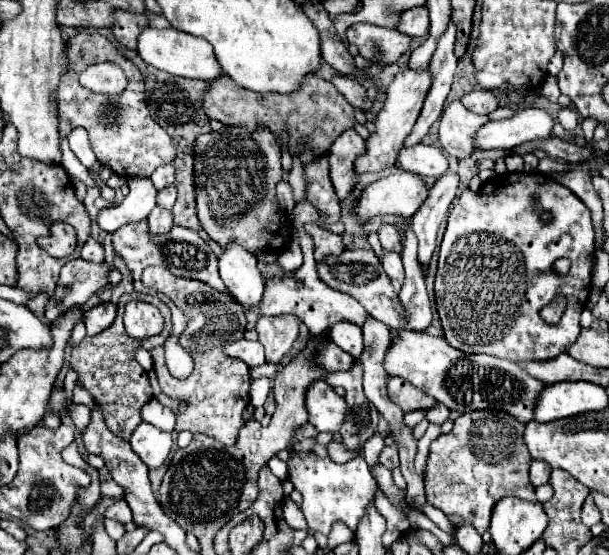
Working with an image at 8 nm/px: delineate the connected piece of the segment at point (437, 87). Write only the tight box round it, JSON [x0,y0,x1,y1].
[405,23,457,145]

